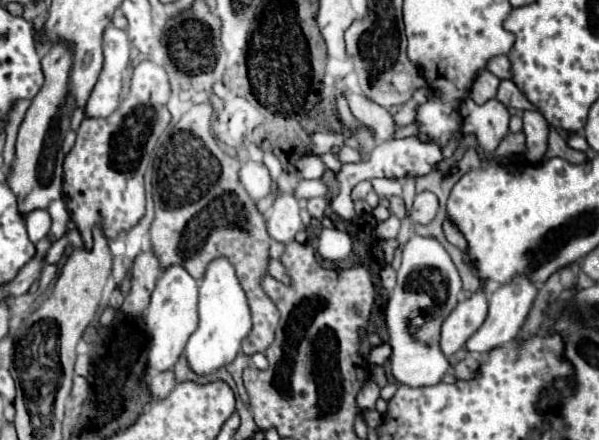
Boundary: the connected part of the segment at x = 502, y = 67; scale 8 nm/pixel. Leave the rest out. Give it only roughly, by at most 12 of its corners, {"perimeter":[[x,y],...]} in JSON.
{"perimeter":[[507,56],[489,62],[489,72],[501,80],[511,80],[511,62]]}

